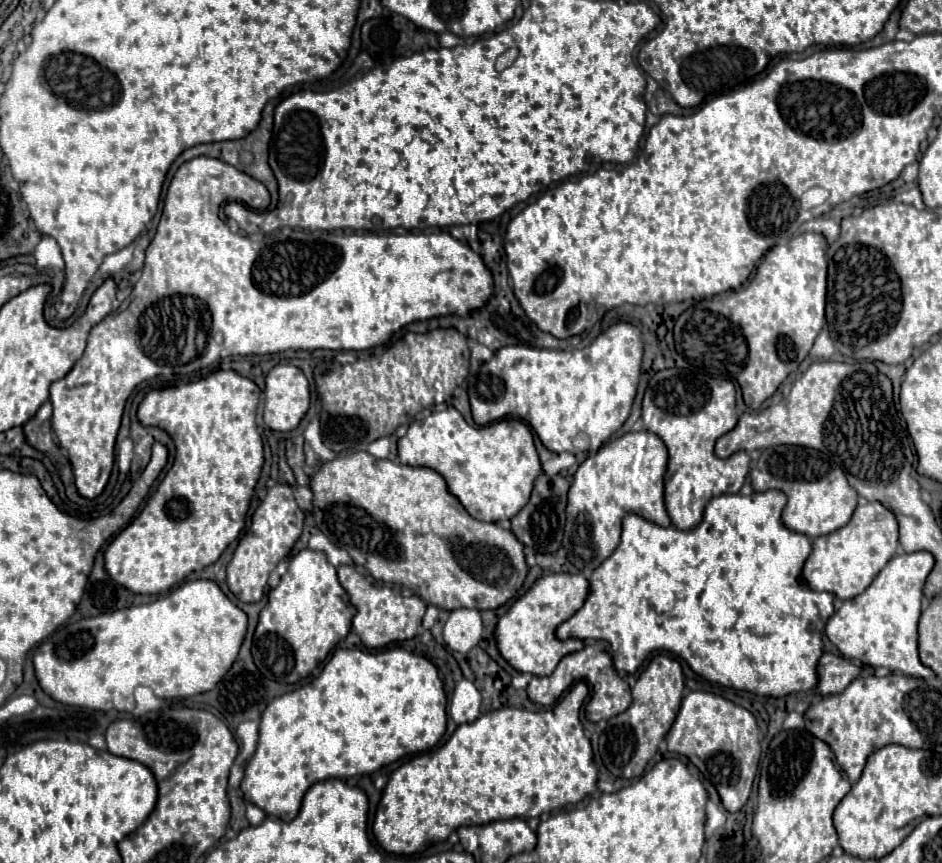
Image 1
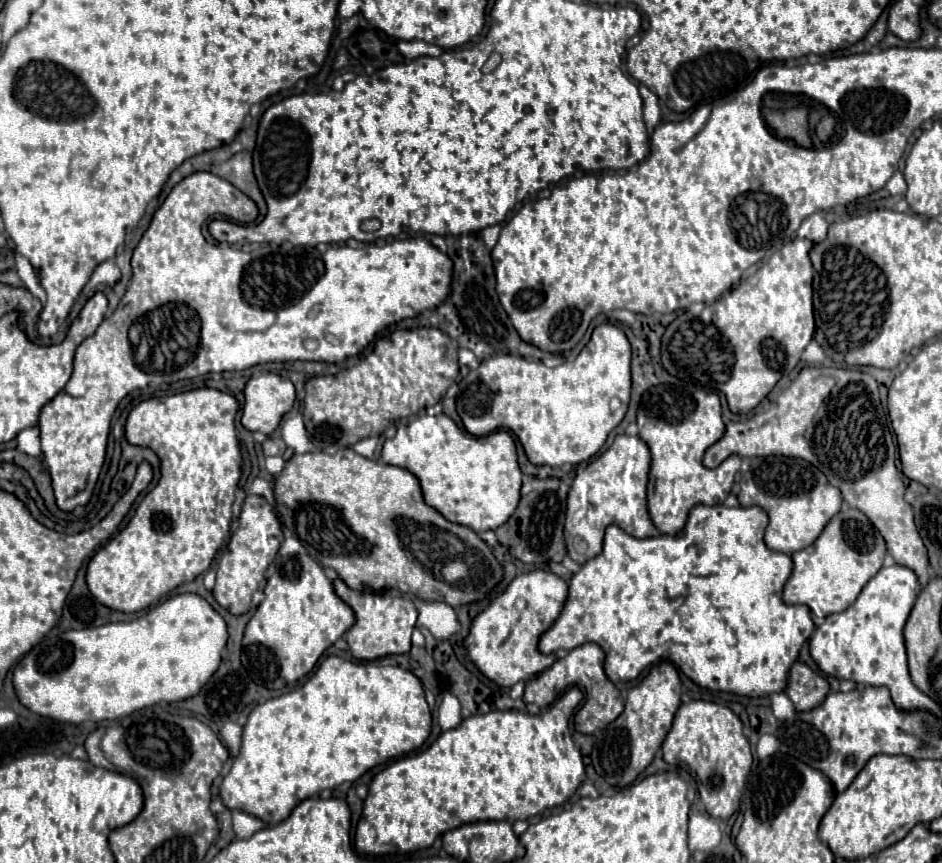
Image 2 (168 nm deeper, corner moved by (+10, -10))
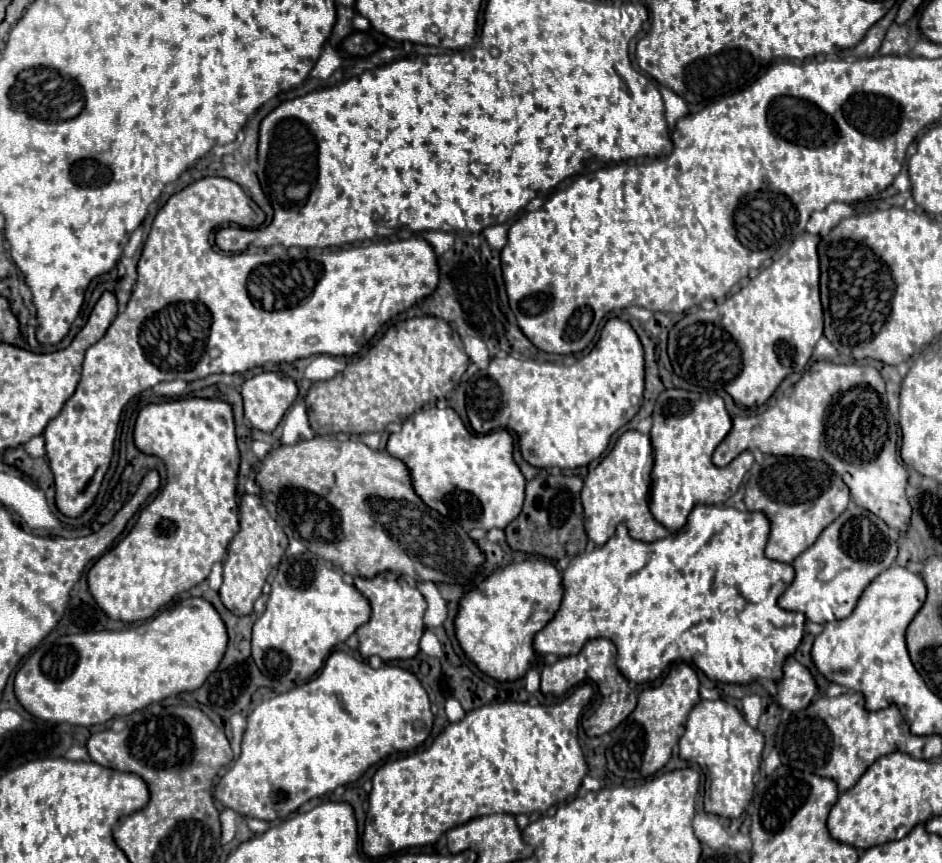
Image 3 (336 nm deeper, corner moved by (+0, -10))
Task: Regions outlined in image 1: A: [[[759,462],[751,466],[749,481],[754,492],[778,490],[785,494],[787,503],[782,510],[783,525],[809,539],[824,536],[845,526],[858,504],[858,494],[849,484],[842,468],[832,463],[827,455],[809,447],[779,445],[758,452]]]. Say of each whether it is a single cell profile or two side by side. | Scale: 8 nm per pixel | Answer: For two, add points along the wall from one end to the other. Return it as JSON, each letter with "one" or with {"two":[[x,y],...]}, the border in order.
{"A":"one"}

